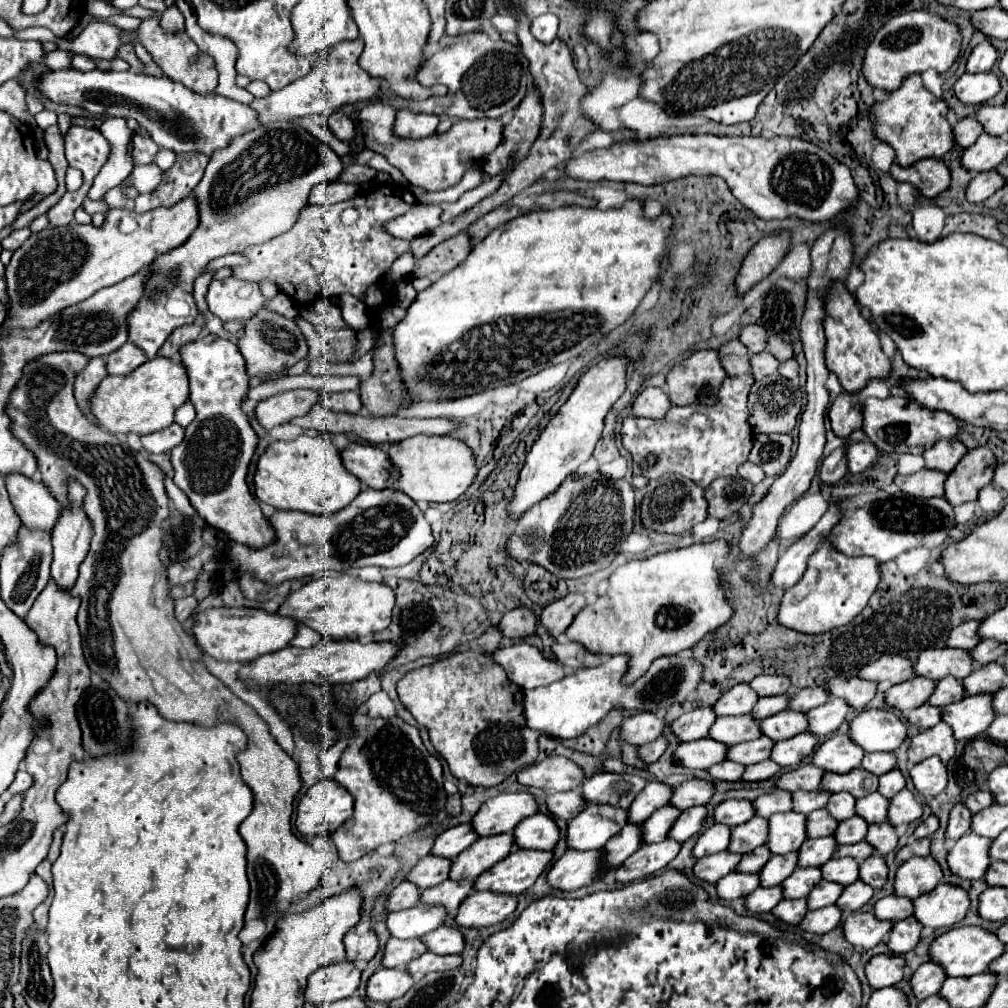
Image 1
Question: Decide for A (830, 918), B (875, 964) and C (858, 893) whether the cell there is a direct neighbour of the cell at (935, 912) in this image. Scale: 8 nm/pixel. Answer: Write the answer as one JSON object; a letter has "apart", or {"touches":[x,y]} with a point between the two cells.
{"A":"apart","B":"apart","C":"apart"}

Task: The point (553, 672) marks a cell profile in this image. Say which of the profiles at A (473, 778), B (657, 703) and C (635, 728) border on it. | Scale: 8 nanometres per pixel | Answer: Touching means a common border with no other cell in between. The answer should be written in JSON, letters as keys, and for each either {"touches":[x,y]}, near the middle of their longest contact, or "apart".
{"A":{"touches":[506,673]},"B":{"touches":[544,685]},"C":"apart"}

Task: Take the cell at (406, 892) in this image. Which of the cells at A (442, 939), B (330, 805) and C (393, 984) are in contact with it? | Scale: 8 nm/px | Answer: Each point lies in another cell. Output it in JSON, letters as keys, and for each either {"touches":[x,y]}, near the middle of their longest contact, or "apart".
{"A":"apart","B":"apart","C":"apart"}

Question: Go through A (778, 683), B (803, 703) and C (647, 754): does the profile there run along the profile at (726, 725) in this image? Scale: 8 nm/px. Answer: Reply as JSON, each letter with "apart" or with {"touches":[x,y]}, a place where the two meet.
{"A":"apart","B":"apart","C":"apart"}

